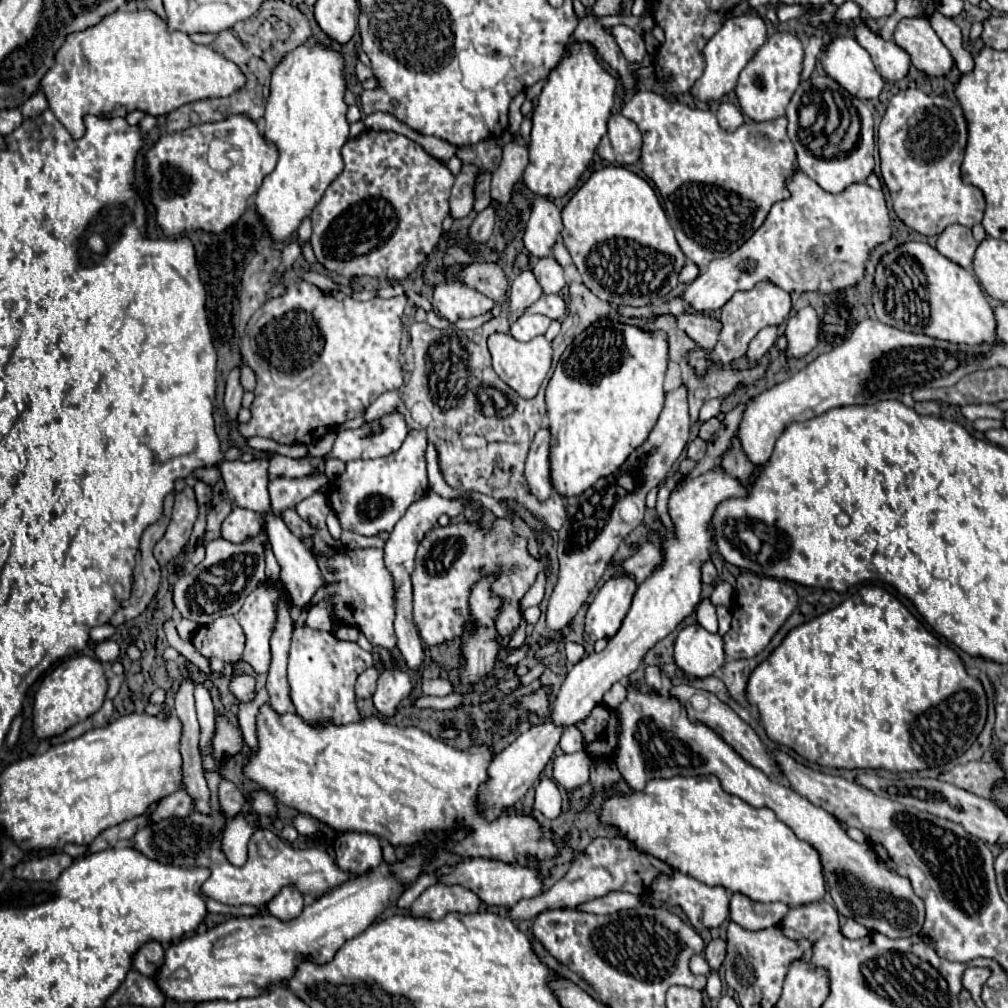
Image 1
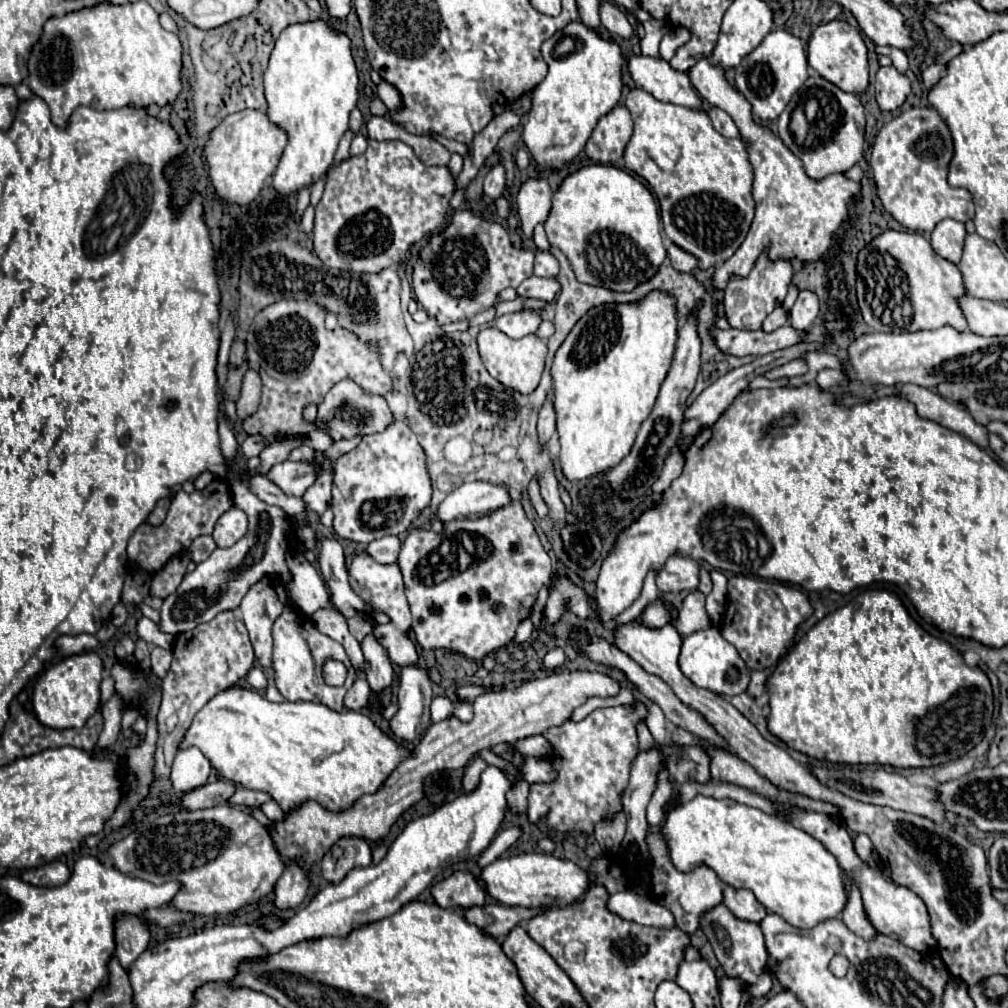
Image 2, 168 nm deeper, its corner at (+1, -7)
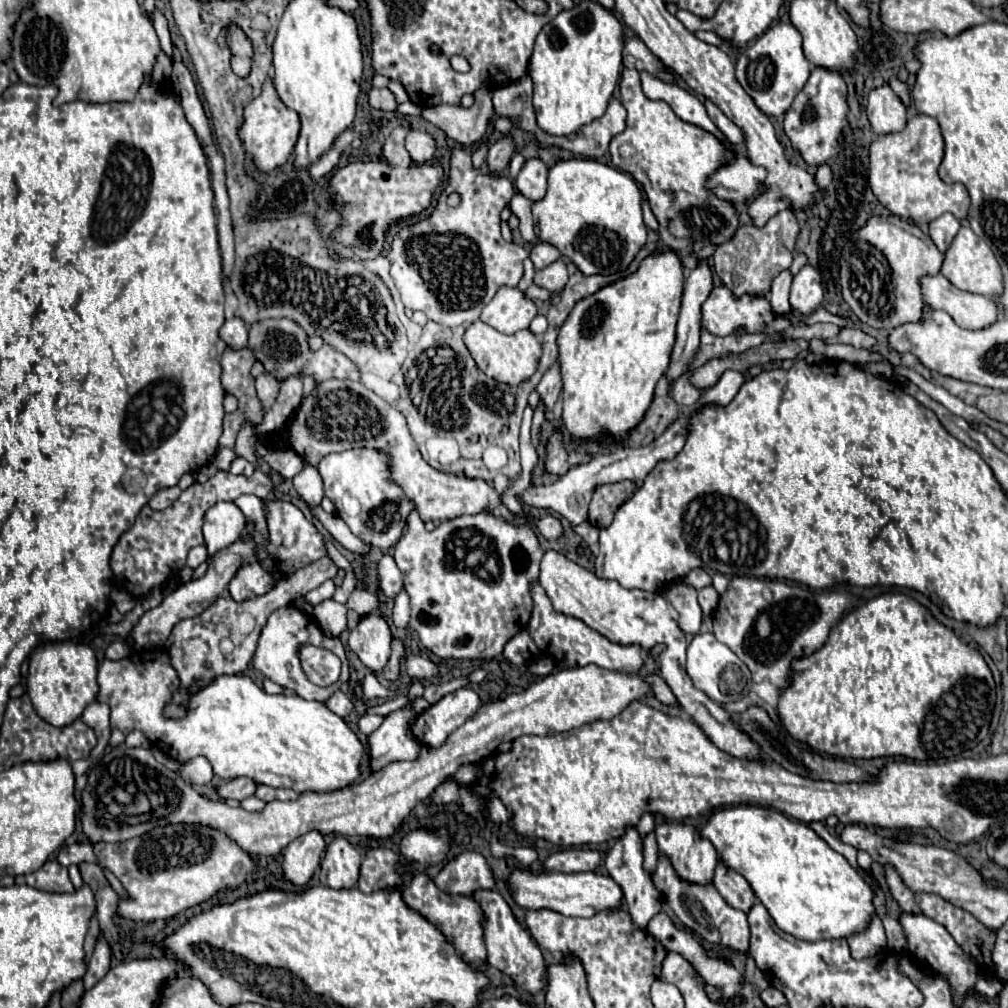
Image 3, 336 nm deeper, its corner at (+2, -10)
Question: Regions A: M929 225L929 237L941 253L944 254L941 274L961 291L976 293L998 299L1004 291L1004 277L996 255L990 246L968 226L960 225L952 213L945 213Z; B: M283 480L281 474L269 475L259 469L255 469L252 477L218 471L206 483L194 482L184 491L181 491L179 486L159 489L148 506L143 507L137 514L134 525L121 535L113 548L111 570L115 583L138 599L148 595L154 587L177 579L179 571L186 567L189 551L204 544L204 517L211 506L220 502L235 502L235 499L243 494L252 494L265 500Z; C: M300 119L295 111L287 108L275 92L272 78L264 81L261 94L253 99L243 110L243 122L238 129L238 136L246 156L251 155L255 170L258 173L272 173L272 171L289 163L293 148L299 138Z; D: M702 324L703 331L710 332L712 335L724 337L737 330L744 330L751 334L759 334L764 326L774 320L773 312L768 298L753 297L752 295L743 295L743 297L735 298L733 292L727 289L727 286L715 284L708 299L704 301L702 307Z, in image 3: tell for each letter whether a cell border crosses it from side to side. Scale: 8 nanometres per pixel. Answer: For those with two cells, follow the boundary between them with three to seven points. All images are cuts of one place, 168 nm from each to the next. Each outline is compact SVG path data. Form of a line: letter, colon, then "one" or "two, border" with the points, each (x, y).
A: two, border (962, 226), (948, 245), (945, 253)
B: two, border (182, 491), (170, 505), (162, 510), (155, 510), (147, 506)
C: one
D: one

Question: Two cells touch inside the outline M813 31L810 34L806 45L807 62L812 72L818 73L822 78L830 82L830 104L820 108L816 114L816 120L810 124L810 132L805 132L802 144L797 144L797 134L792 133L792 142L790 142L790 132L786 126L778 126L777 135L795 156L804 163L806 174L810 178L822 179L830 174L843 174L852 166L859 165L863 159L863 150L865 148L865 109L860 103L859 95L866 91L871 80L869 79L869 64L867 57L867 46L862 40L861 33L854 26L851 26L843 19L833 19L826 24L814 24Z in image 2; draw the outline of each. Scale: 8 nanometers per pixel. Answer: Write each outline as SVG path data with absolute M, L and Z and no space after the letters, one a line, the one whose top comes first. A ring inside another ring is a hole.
M833 19L826 24L814 24L806 45L807 62L812 72L828 79L835 86L839 86L852 94L860 95L869 87L869 64L867 46L862 40L861 33L843 19Z
M830 82L830 104L820 108L816 120L810 124L810 132L805 132L802 144L797 144L797 134L790 132L786 126L778 126L777 135L795 156L804 163L806 174L810 178L822 179L830 174L843 174L852 166L859 165L865 148L865 109L860 103L859 95L842 90Z

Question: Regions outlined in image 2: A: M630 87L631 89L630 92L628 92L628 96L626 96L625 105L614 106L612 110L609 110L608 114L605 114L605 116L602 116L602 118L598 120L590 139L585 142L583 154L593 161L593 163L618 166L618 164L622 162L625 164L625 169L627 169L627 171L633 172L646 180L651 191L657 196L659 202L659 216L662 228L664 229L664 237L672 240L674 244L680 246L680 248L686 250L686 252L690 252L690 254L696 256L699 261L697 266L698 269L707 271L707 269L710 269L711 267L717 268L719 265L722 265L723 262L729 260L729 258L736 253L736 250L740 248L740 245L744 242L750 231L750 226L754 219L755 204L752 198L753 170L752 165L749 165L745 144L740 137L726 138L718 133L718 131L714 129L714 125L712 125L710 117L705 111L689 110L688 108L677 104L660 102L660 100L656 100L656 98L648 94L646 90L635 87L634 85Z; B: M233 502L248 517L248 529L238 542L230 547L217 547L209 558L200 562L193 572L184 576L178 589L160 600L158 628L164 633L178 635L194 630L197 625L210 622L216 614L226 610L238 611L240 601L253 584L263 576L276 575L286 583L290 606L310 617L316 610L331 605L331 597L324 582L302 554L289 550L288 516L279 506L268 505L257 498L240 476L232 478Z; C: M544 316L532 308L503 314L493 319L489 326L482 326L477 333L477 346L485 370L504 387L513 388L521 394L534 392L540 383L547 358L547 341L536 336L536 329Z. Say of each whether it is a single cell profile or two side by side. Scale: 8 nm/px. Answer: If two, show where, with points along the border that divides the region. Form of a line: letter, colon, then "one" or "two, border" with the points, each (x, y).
A: two, border (625, 104), (632, 119), (632, 133), (623, 148), (622, 161)
B: two, border (288, 550), (284, 555), (292, 578), (286, 583)
C: two, border (490, 325), (515, 338), (522, 337), (528, 333), (534, 334)

